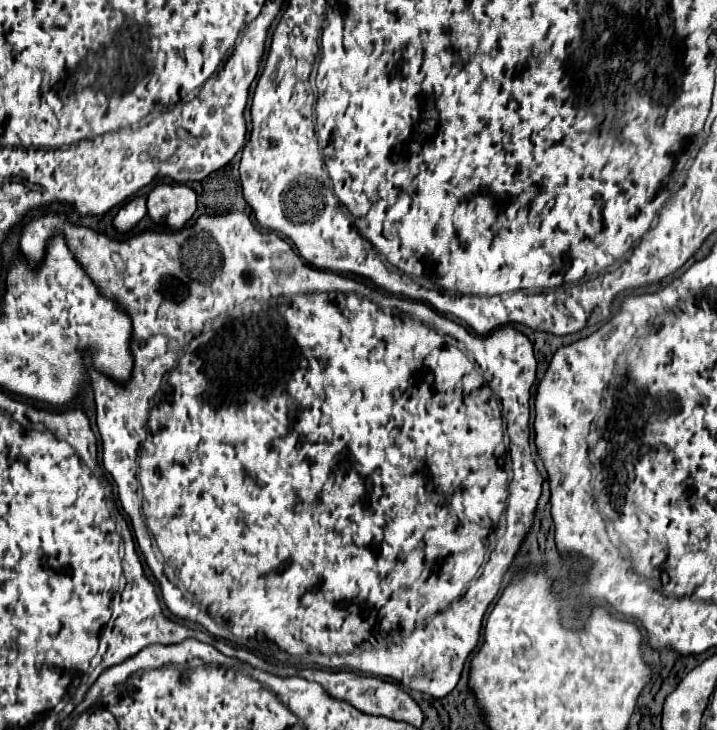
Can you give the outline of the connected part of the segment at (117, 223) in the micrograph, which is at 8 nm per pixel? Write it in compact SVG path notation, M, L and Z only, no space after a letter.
M135 196L135 198L127 200L127 202L119 208L119 212L117 212L115 220L113 220L113 226L115 226L119 232L127 232L127 230L131 230L145 214L147 214L145 196Z

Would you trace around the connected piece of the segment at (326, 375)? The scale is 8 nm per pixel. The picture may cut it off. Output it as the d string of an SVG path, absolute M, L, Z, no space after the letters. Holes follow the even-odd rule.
M47 212L21 226L19 244L23 254L27 252L27 258L39 258L47 238L51 238L55 230L67 234L71 252L83 262L95 284L99 284L107 296L115 296L133 320L131 352L135 366L131 380L117 386L111 384L107 376L91 370L91 386L97 404L97 428L103 440L103 466L119 486L121 506L131 518L133 534L147 566L161 584L167 608L177 618L197 622L213 636L237 646L247 646L247 650L271 656L275 646L287 652L285 660L281 660L283 662L287 662L291 654L315 664L323 662L323 666L327 664L325 668L347 668L379 678L391 678L405 688L435 698L447 696L457 686L465 660L479 642L485 610L501 590L503 574L533 524L533 510L541 494L543 478L529 444L529 398L537 372L537 360L529 338L513 326L501 326L487 336L469 334L465 326L433 312L427 304L407 304L403 298L381 296L353 278L315 270L307 266L275 232L257 230L243 212L215 216L201 214L193 224L187 224L181 230L143 230L121 238L109 238L91 228L77 226L67 214ZM189 272L209 272L209 282L195 280ZM359 294L375 294L381 296L383 302L371 302L367 296Z

